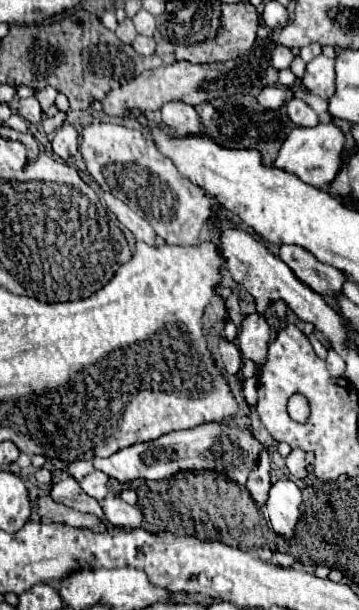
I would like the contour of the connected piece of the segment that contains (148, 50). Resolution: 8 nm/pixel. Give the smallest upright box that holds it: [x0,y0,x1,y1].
[133,35,155,55]

